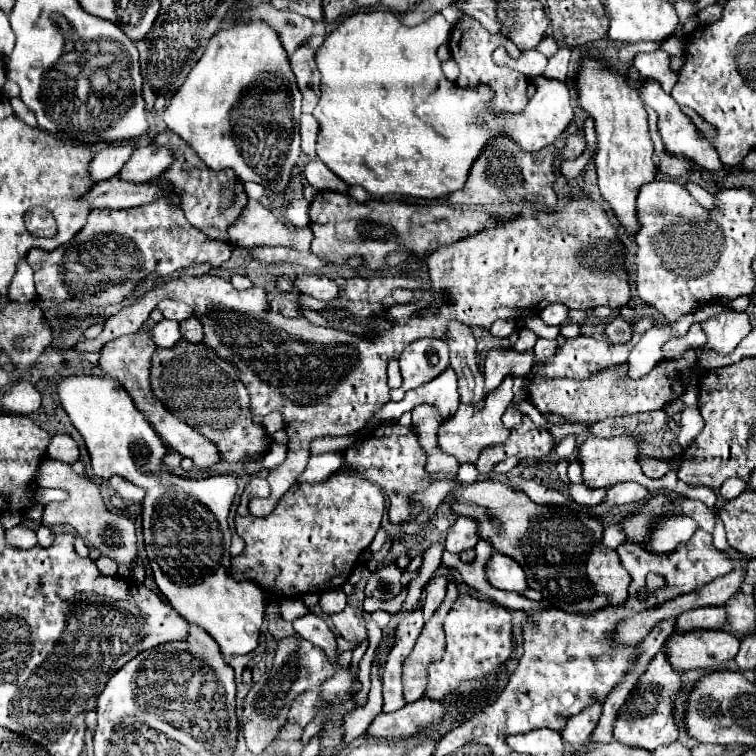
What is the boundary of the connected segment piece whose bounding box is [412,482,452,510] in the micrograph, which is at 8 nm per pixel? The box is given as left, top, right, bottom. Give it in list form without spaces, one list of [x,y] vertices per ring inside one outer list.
[[[434,482],[434,484],[430,484],[426,490],[414,494],[412,500],[418,502],[418,504],[422,504],[426,510],[428,510],[428,508],[434,510],[434,508],[438,508],[438,504],[448,496],[450,490],[452,490],[452,484],[448,484],[448,482]]]

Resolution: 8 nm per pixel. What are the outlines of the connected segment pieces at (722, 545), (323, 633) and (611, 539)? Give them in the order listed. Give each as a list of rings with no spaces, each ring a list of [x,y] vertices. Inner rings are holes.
[[[716,514],[716,526],[714,526],[714,532],[712,532],[712,538],[714,538],[714,546],[720,550],[720,552],[724,552],[724,554],[728,554],[732,560],[740,560],[742,556],[738,554],[738,552],[734,552],[732,548],[730,548],[730,544],[726,542],[726,534],[724,534],[724,526],[722,526],[722,522],[720,522],[720,518],[718,518],[718,514]]]
[[[308,612],[306,616],[294,620],[294,630],[296,630],[302,638],[306,638],[308,642],[312,642],[312,644],[316,644],[318,648],[322,648],[332,664],[338,662],[340,652],[338,652],[336,636],[334,636],[334,632],[328,628],[328,624],[326,624],[320,616]]]
[[[616,522],[616,524],[610,524],[608,528],[606,528],[606,532],[604,532],[604,544],[608,546],[608,548],[618,548],[620,544],[624,544],[626,542],[626,534],[624,534],[624,530],[622,530],[622,526]]]

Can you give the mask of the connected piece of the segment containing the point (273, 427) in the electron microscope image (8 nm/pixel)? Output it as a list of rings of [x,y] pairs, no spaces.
[[[274,412],[274,414],[264,416],[262,426],[268,430],[268,434],[274,434],[274,432],[278,432],[278,430],[282,430],[282,428],[284,428],[284,422],[282,422],[282,416]]]

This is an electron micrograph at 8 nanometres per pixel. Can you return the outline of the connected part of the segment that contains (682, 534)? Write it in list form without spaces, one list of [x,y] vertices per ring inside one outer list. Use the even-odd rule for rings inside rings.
[[[666,514],[656,530],[650,534],[650,542],[646,548],[656,554],[670,554],[678,544],[688,542],[696,532],[696,522],[684,514]]]

